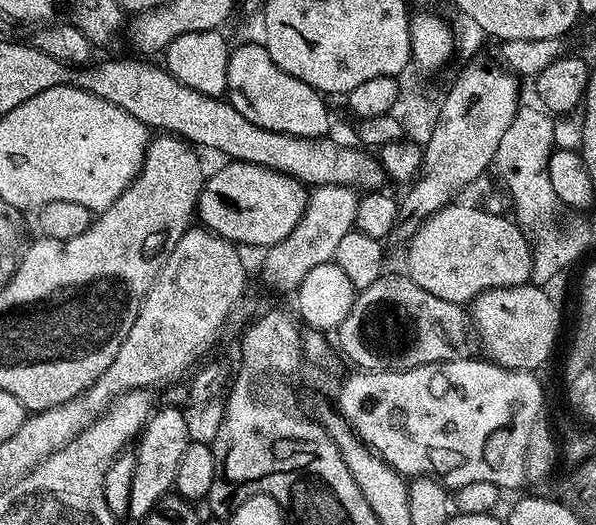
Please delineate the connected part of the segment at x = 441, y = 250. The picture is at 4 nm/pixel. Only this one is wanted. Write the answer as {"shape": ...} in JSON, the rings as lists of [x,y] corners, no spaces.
{"shape":[[[451,204],[440,208],[425,222],[415,234],[408,239],[410,246],[406,250],[405,273],[424,292],[432,292],[432,296],[440,296],[440,300],[459,304],[473,303],[478,295],[492,288],[508,288],[509,286],[525,286],[531,281],[533,252],[526,234],[517,225],[513,217],[505,213],[493,214],[481,205],[458,206]]]}

